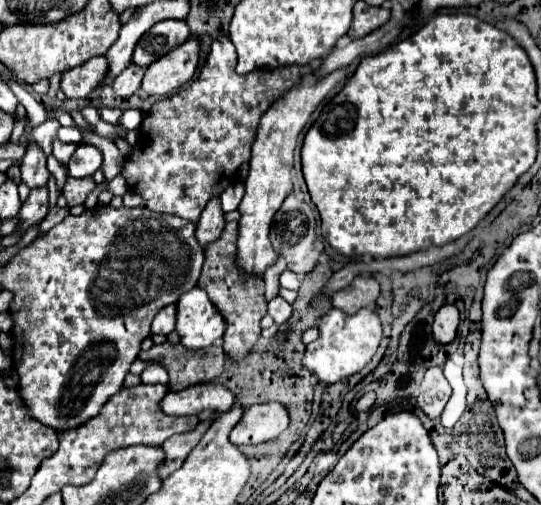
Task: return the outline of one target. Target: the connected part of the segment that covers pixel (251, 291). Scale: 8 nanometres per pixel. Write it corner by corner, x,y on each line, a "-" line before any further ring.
226,222
220,238
216,242
210,242
204,248
206,258
204,258
198,286
202,290
206,290
208,298
212,300
212,304
216,306
216,310
222,314
222,318
226,322
226,330
224,330
224,338
222,338
222,348
224,348
226,356
232,362
242,362
248,358
256,340
260,338
260,332
262,332
260,320
266,314
268,300
264,296
262,278
244,278
242,274
236,274
236,268
232,266
232,254
236,250
232,250
232,242
236,242
236,222

